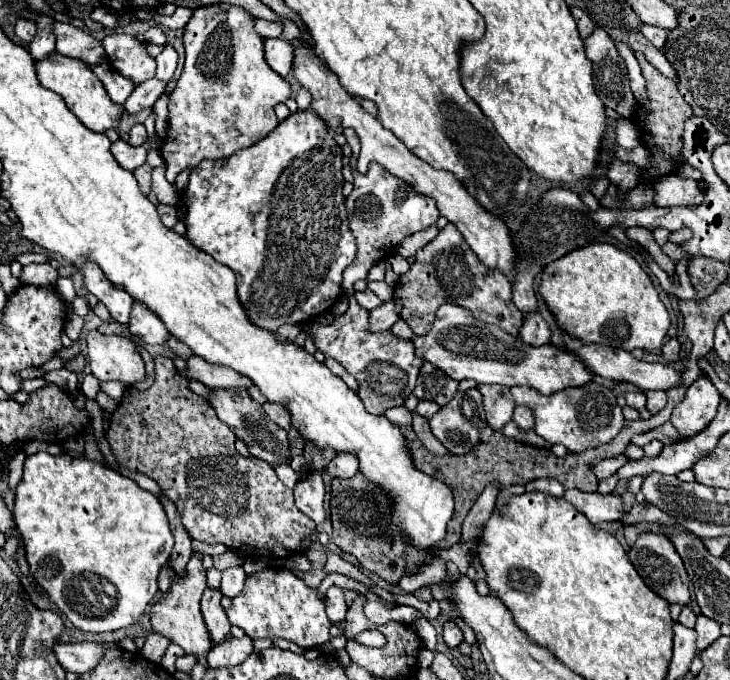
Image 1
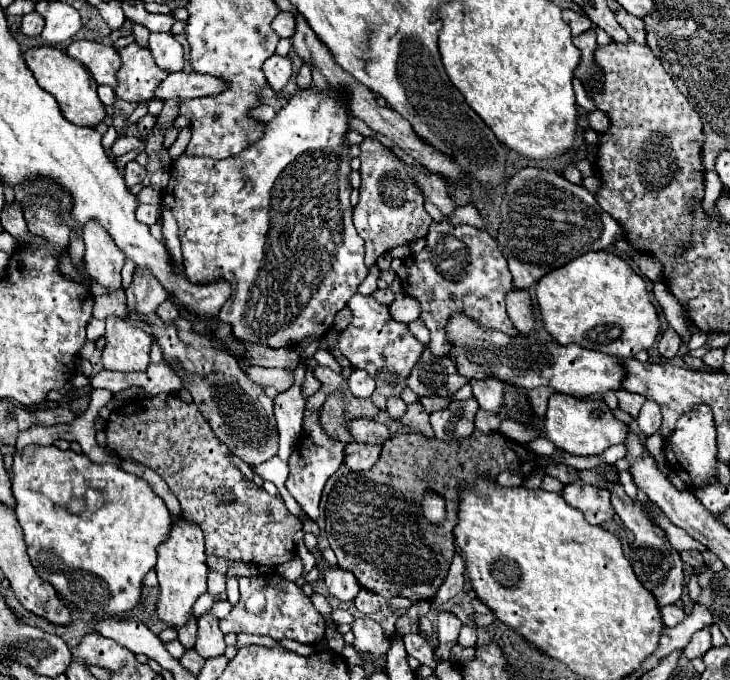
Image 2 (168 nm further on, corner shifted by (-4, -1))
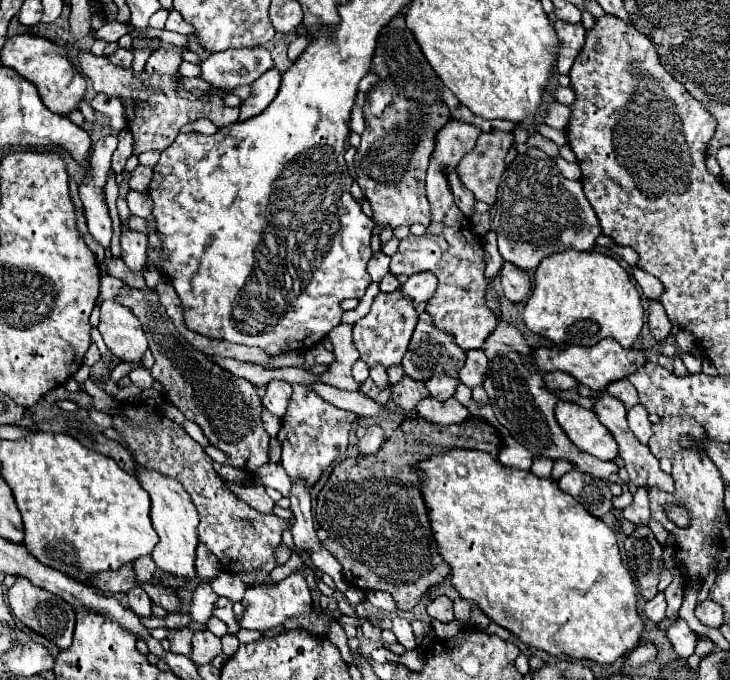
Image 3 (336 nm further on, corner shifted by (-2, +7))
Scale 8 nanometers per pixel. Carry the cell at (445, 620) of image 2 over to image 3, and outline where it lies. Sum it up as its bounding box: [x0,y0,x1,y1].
[427,596,455,622]

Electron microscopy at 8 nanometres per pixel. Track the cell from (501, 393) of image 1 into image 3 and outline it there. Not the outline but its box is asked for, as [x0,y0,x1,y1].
[459,350,487,388]

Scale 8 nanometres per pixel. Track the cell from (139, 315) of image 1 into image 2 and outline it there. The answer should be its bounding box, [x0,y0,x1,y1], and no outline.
[125,272,167,318]

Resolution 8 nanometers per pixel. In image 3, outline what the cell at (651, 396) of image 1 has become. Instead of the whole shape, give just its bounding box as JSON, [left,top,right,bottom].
[627,404,651,444]

